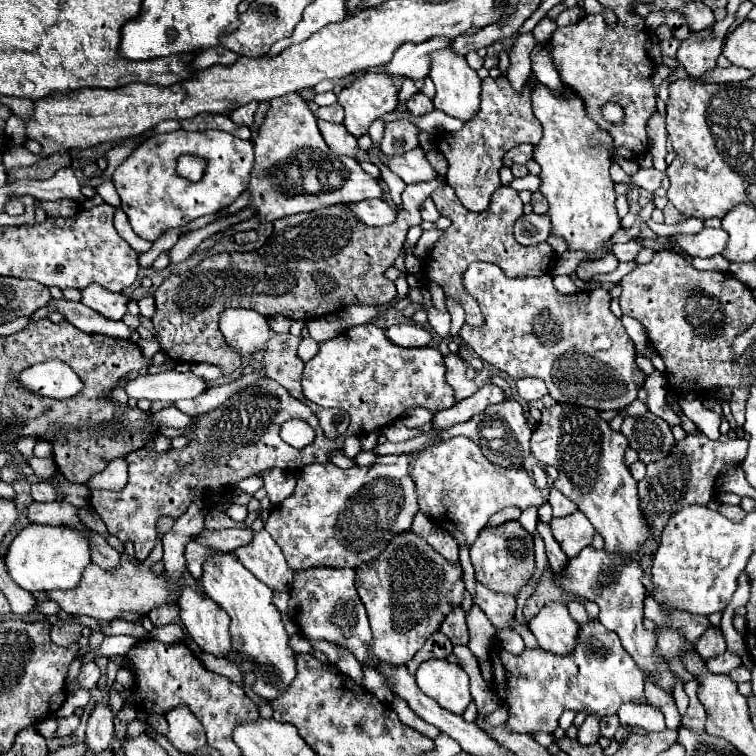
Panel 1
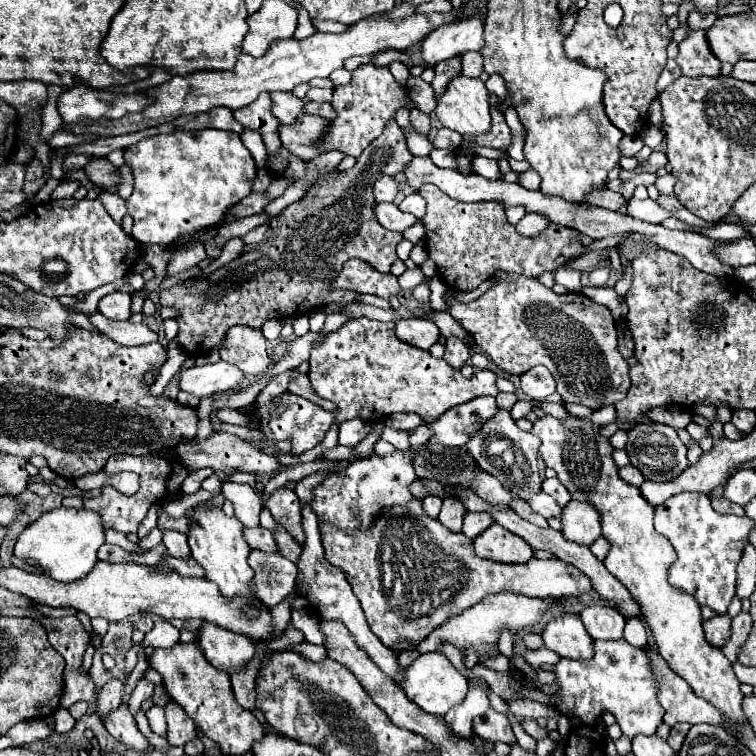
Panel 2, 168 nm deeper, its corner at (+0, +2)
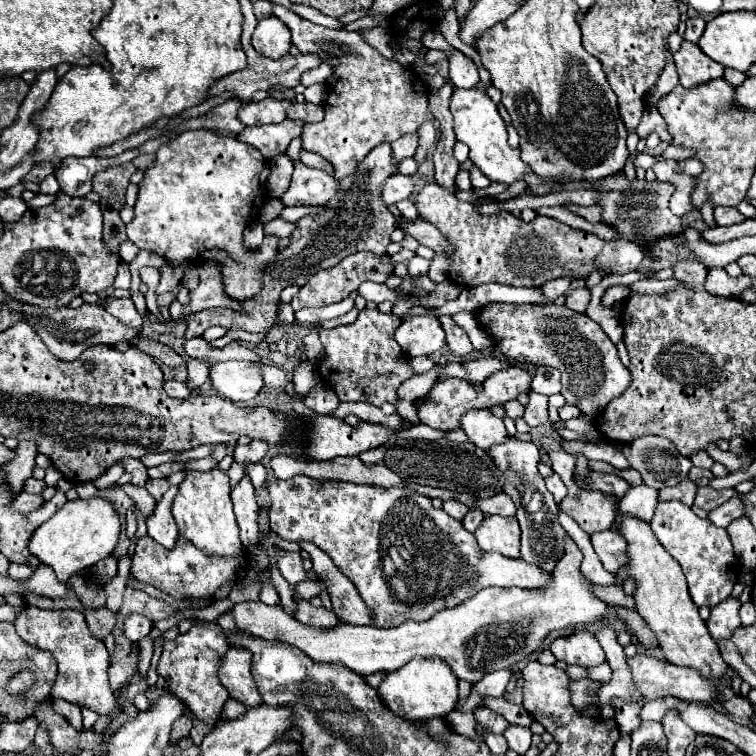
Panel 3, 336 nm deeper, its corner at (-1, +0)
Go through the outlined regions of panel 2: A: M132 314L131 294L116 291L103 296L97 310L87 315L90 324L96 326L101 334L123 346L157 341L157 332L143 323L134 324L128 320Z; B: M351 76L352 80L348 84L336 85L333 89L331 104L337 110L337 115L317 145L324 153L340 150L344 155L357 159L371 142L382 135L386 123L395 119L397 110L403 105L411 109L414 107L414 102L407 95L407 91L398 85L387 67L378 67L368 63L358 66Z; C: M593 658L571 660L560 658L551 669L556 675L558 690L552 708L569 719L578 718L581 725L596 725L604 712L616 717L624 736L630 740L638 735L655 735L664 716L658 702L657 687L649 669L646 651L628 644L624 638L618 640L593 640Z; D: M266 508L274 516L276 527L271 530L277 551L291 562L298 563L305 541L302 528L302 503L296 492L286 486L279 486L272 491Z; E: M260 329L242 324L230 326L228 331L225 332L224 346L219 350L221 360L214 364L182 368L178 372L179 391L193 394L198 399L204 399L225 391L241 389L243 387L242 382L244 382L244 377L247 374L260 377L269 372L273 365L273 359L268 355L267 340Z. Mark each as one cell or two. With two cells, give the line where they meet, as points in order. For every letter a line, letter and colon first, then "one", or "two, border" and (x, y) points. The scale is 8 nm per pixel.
A: two, border (97, 310), (110, 319), (127, 320)
B: one
C: one
D: two, border (276, 521), (279, 521), (302, 545)
E: two, border (221, 359), (236, 365), (245, 374)

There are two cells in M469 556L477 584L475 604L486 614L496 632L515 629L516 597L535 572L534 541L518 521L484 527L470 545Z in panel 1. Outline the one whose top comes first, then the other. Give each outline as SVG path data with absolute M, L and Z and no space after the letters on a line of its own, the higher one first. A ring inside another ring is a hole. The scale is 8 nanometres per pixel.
M518 521L504 522L500 526L484 527L470 545L469 556L476 581L491 591L517 597L535 572L534 541Z
M477 584L475 604L486 614L496 632L515 629L516 597L491 591L483 584Z

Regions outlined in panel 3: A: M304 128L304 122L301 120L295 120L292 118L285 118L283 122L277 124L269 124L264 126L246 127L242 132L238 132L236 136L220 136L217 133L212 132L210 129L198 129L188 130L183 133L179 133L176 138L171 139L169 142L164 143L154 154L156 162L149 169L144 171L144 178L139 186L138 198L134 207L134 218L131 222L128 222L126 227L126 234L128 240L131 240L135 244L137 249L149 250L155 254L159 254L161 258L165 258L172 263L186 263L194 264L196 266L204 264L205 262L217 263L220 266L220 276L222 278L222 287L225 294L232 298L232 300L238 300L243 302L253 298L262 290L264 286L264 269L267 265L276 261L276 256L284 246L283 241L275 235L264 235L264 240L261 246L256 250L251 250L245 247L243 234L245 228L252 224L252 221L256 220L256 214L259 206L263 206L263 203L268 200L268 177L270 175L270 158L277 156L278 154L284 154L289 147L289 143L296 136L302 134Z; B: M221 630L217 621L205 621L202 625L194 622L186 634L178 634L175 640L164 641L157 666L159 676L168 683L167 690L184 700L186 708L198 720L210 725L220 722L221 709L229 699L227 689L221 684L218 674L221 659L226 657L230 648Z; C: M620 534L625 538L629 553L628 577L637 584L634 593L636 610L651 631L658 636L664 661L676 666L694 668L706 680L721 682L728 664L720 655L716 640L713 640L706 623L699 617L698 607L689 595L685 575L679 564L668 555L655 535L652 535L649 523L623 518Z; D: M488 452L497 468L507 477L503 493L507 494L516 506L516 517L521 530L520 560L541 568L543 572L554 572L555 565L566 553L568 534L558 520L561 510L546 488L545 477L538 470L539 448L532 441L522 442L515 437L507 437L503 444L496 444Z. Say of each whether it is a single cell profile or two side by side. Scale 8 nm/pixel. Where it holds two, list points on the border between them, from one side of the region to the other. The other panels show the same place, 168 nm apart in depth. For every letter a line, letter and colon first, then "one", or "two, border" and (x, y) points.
A: two, border (233, 137), (249, 143), (269, 161)
B: one
C: one
D: one

